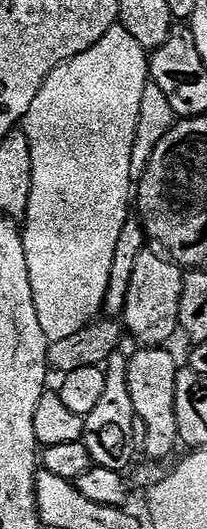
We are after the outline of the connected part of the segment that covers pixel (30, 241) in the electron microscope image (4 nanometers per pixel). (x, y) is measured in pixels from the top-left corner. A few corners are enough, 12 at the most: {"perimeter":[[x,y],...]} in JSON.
{"perimeter":[[120,22],[27,110],[49,341],[102,315],[175,117]]}

